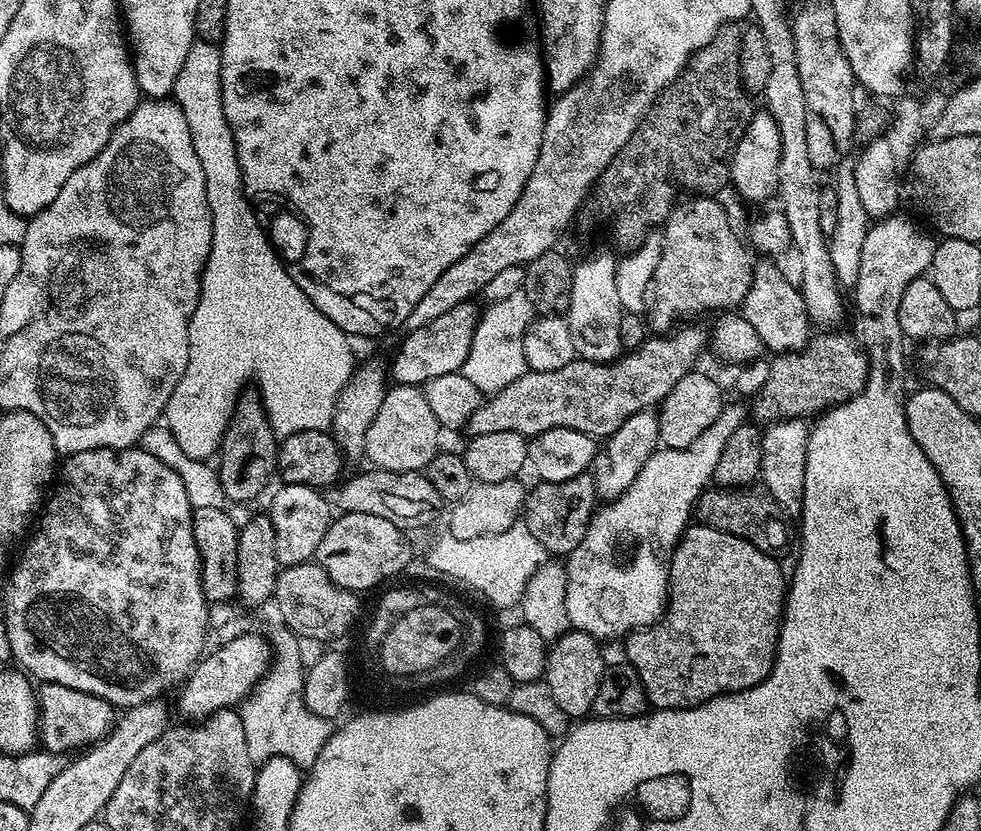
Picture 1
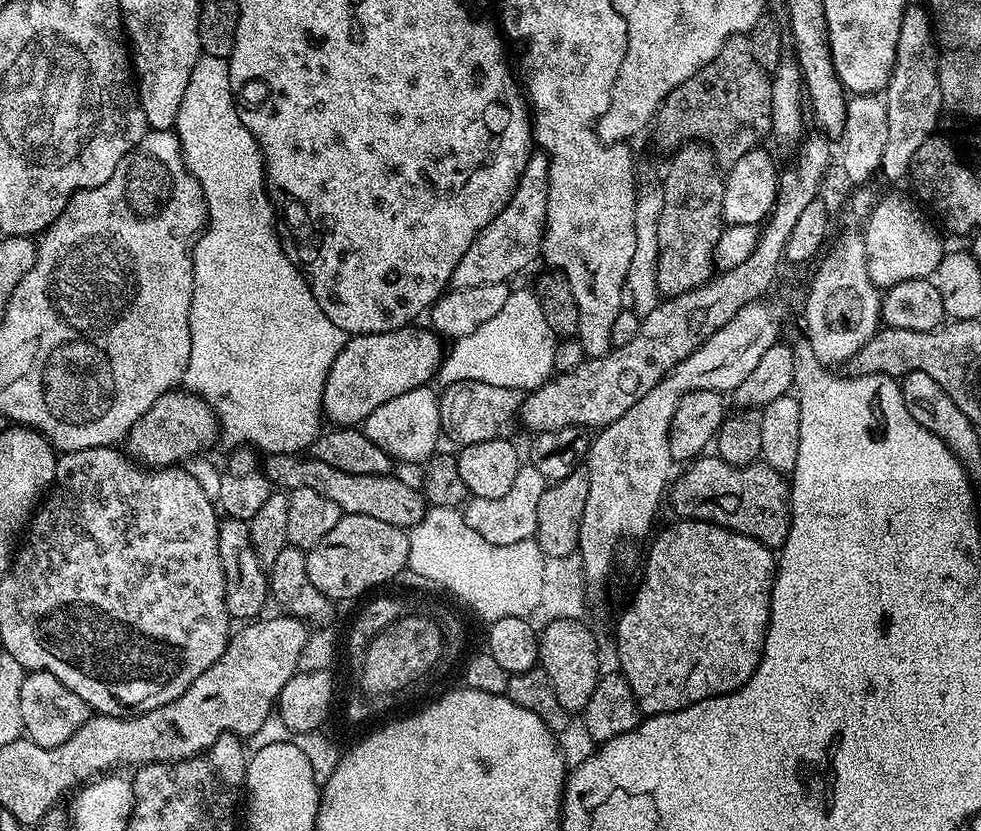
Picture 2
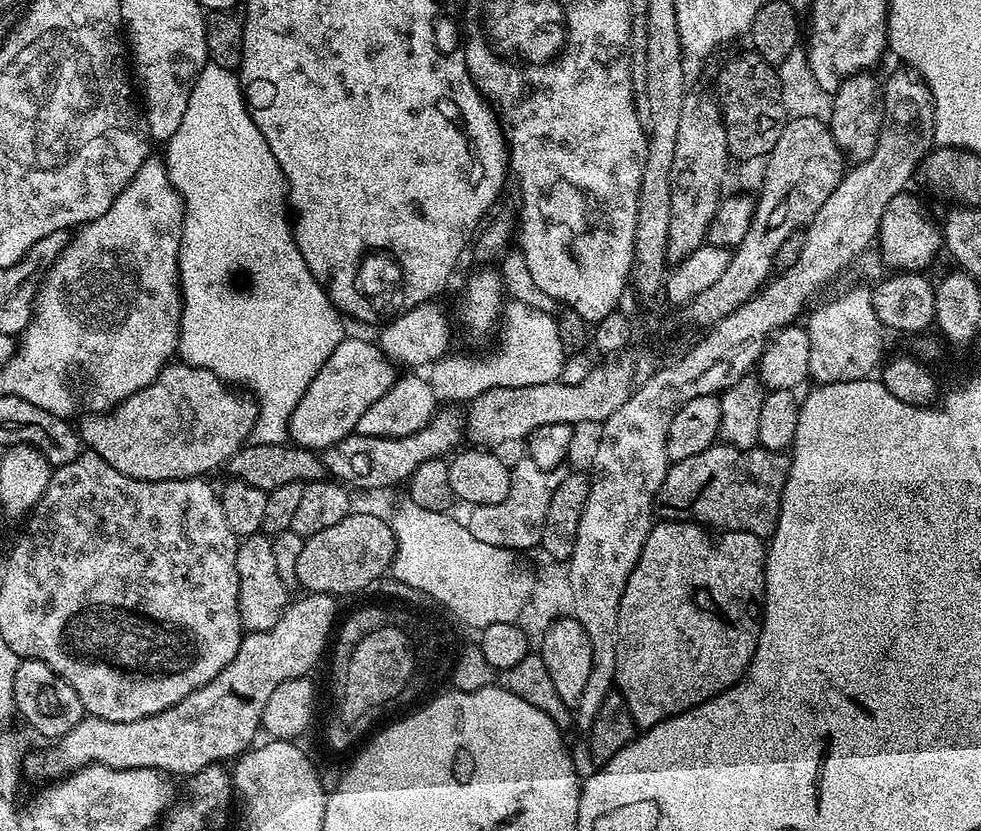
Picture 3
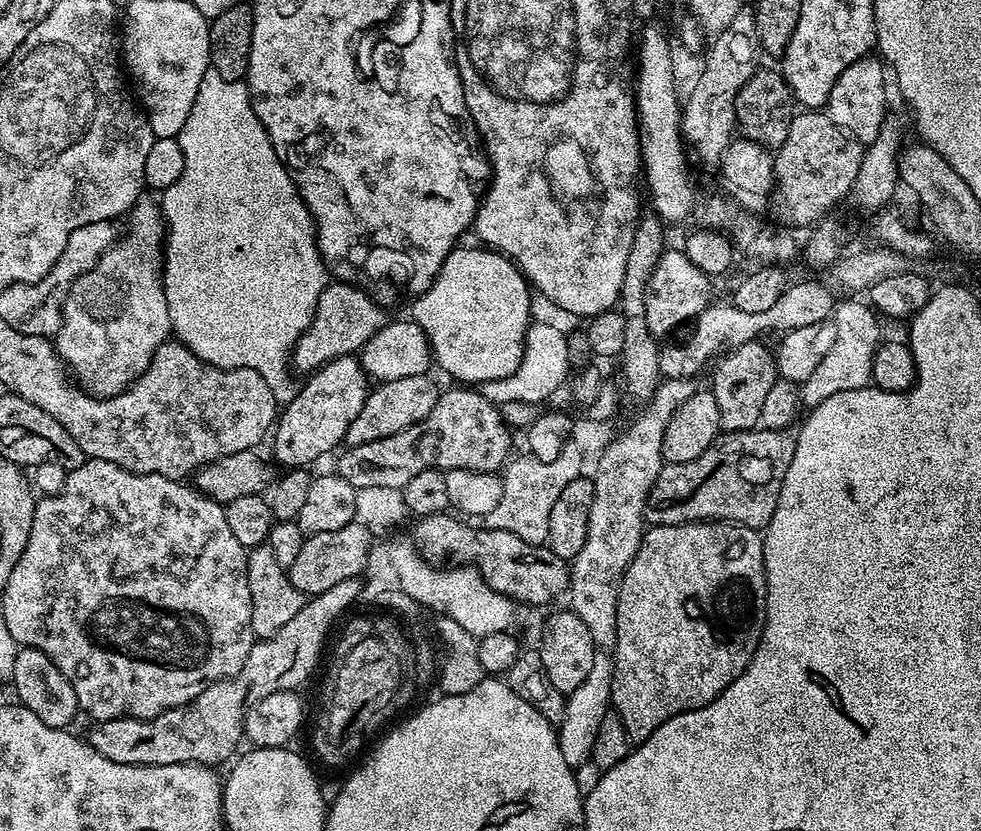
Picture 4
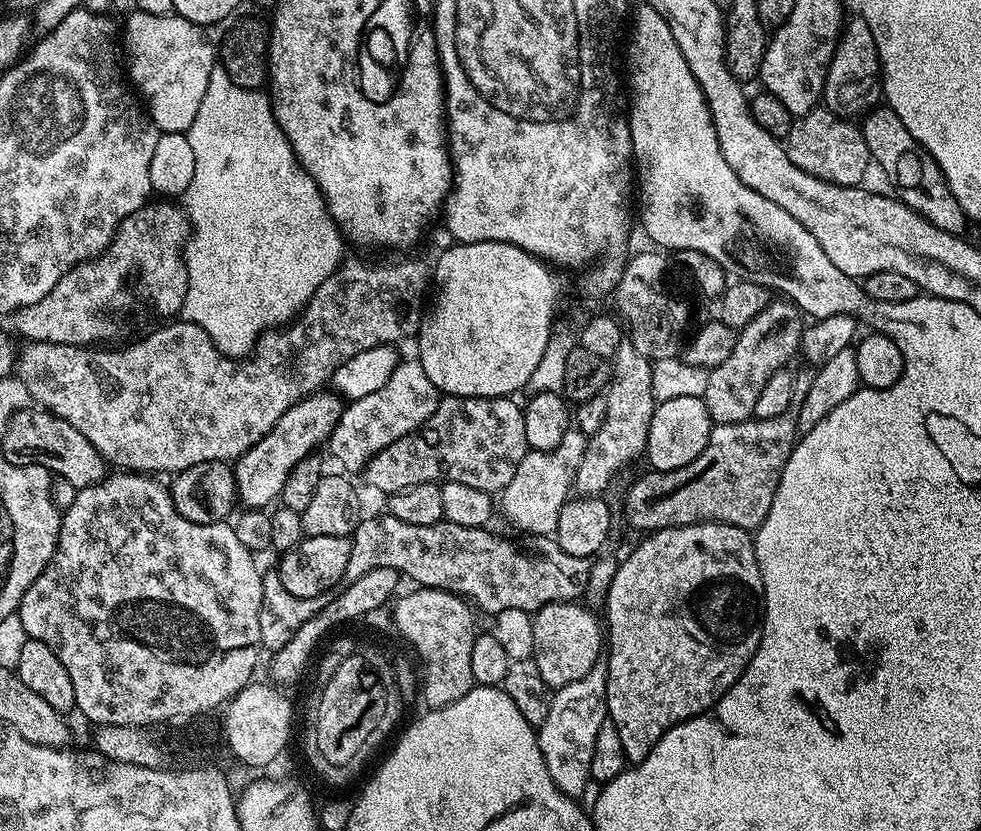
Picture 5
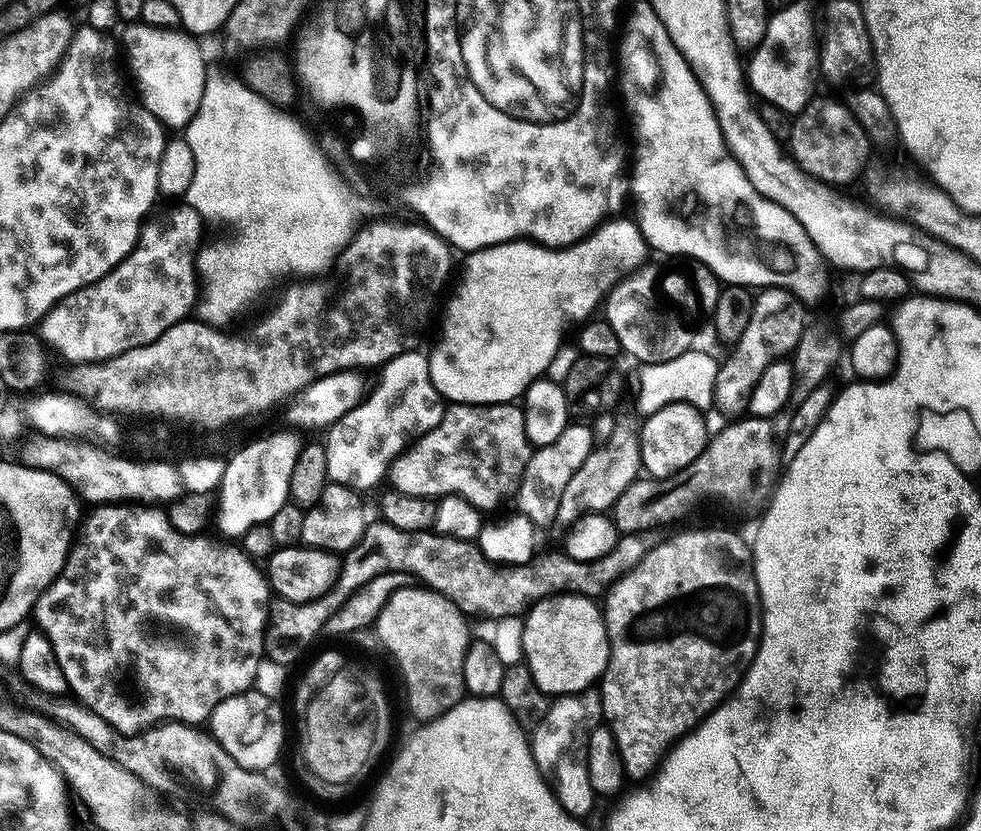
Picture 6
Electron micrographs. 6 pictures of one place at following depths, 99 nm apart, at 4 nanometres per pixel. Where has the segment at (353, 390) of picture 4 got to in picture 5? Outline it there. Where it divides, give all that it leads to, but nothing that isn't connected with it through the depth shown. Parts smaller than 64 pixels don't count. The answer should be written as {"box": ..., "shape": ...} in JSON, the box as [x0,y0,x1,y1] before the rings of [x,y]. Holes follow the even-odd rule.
{"box":[235,390,345,509],"shape":[[[317,390],[311,396],[299,400],[290,410],[286,410],[286,414],[278,418],[278,422],[270,430],[270,434],[262,438],[262,442],[255,444],[235,461],[236,495],[239,503],[250,508],[267,509],[279,497],[294,466],[302,458],[313,455],[317,451],[316,447],[319,444],[321,447],[331,436],[345,407],[345,401],[335,391]]]}

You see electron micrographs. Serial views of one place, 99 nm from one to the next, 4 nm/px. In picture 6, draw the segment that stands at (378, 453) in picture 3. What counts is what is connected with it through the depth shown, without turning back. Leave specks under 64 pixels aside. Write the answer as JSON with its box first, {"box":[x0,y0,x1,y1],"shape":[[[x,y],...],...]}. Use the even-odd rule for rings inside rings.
{"box":[386,403,533,514],"shape":[[[449,403],[442,422],[416,437],[388,467],[386,480],[395,491],[411,496],[461,496],[481,513],[488,514],[503,502],[504,496],[511,497],[520,489],[533,451],[519,403]]]}

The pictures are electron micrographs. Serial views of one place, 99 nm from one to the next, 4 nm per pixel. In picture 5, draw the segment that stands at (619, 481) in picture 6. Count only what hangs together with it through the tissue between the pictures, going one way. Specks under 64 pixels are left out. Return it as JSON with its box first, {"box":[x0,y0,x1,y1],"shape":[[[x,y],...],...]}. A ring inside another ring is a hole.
{"box":[574,338,658,496],"shape":[[[624,338],[618,346],[616,355],[610,360],[612,379],[603,393],[606,398],[606,418],[602,418],[602,426],[588,437],[586,454],[582,454],[582,466],[578,466],[578,474],[574,485],[575,491],[582,496],[599,496],[607,493],[612,479],[635,458],[644,452],[650,430],[650,418],[658,403],[651,388],[651,370],[653,361],[648,360]]]}

